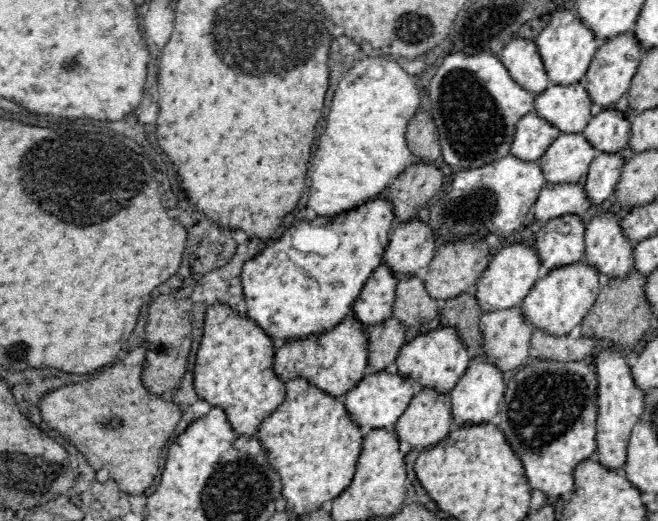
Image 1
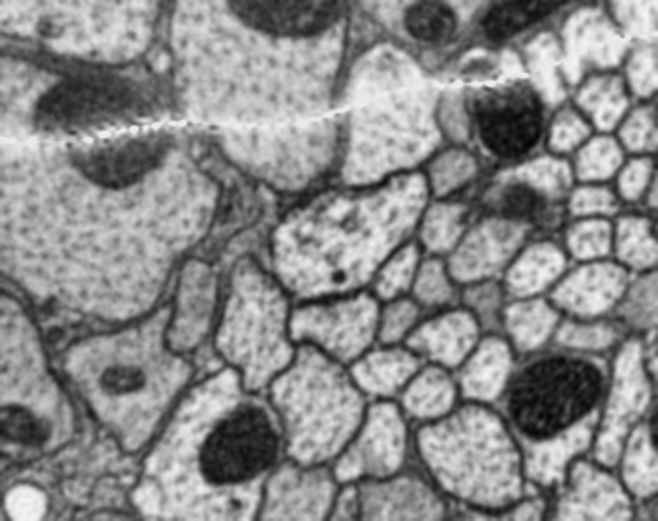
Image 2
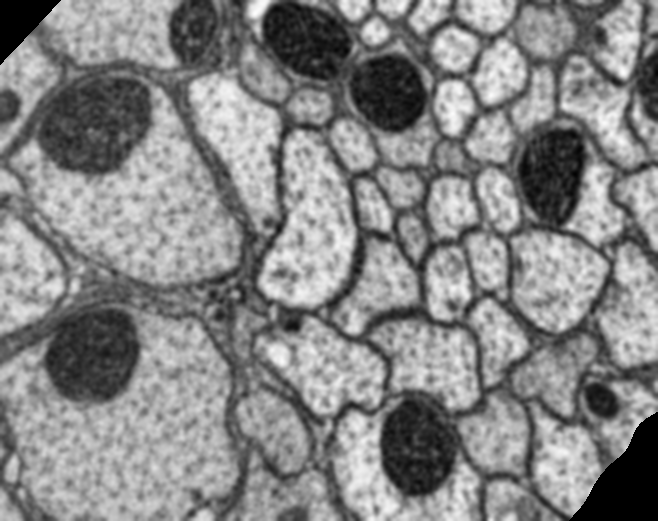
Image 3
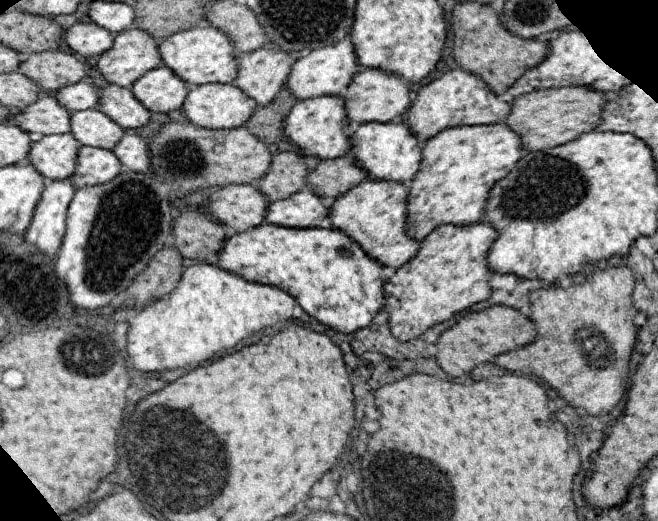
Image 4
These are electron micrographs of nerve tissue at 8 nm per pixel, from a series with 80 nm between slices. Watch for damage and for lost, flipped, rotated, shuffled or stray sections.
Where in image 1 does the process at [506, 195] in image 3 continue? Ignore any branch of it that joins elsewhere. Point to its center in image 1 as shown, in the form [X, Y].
[476, 400]

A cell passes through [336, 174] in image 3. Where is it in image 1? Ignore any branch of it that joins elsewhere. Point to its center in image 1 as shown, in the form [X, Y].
[303, 285]

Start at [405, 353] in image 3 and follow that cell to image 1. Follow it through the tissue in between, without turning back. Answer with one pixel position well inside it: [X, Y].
[310, 440]

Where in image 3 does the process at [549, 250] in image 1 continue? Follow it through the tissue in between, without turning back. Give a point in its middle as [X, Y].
[455, 48]

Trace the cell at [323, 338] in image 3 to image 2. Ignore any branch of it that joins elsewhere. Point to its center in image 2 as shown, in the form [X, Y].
[252, 335]

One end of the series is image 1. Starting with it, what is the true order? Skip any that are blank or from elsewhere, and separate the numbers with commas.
1, 2, 4, 3

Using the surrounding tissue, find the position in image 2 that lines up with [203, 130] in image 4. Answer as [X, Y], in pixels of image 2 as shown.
[530, 237]

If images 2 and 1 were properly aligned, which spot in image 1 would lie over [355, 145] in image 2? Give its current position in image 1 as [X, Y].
[322, 169]

